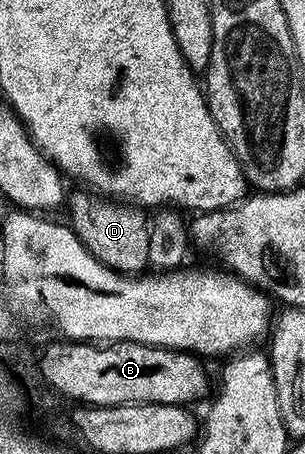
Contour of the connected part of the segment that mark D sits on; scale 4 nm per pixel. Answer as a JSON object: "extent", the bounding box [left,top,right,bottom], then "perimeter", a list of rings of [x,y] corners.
{"extent":[67,191,150,275],"perimeter":[[[84,191],[67,198],[68,223],[76,236],[92,255],[104,266],[122,275],[141,274],[148,266],[150,223],[141,208],[128,203],[100,203],[91,205],[89,194]]]}

